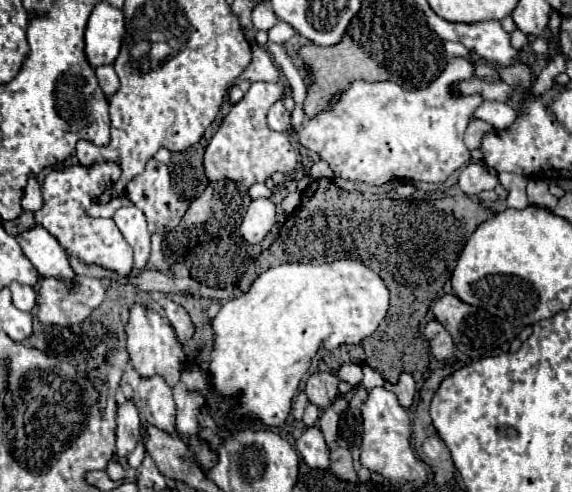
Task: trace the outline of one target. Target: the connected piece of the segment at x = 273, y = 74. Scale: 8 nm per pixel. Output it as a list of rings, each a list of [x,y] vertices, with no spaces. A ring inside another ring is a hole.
[[[255,46],[253,48],[253,60],[251,60],[249,68],[241,74],[241,78],[247,78],[251,82],[255,82],[255,78],[259,78],[263,82],[277,82],[279,80],[279,70],[273,64],[273,58],[269,56],[269,52]]]

